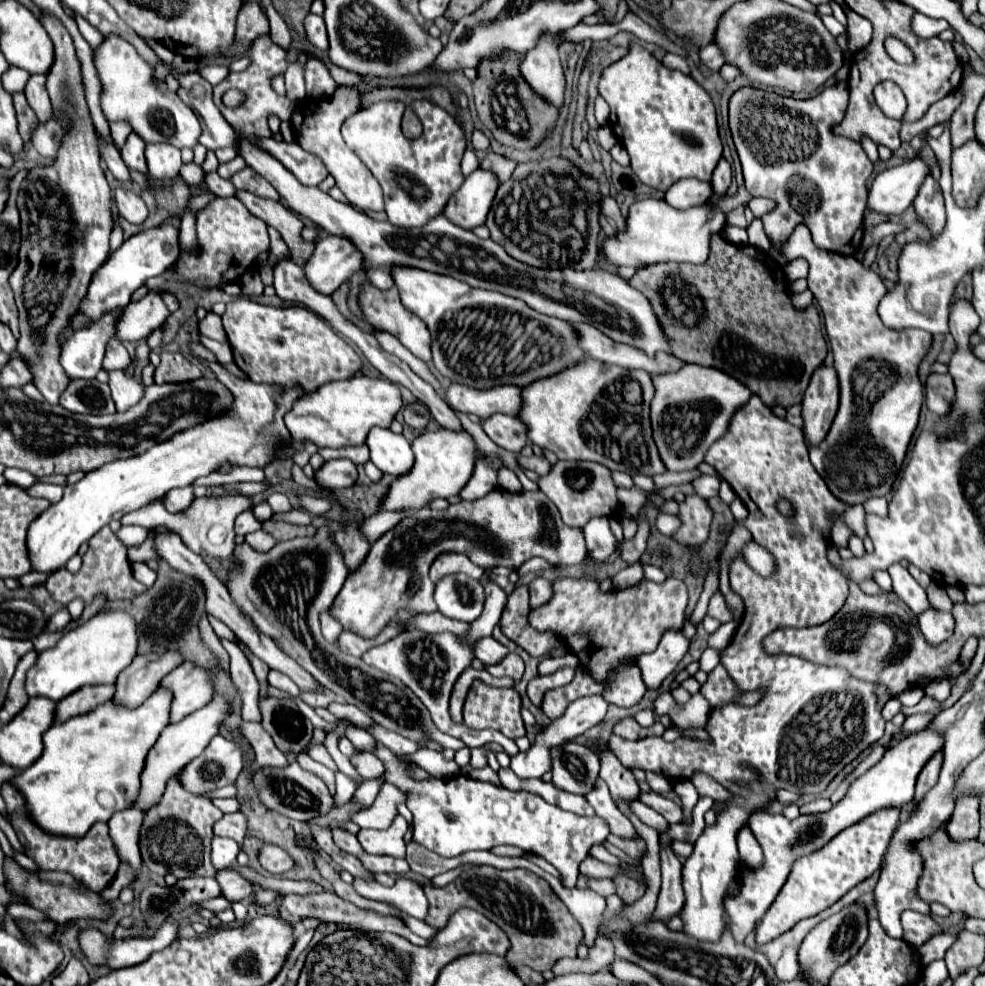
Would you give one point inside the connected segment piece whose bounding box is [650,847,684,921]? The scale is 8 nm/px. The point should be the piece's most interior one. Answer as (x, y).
(671, 898)

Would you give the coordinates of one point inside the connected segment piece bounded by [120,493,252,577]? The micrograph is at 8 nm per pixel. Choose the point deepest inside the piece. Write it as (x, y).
(207, 527)

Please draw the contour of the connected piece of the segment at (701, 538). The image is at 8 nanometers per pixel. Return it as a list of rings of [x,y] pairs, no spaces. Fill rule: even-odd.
[[[686,496],[679,505],[678,519],[680,529],[672,535],[672,541],[684,547],[698,547],[704,545],[710,537],[712,525],[712,509],[708,507],[707,500],[700,496]],[[690,505],[690,507],[688,507]]]

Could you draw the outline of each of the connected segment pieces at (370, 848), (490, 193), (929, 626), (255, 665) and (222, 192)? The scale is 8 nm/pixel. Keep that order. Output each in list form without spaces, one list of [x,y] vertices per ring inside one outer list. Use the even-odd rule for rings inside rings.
[[[396,815],[392,825],[388,829],[362,829],[358,833],[358,841],[364,847],[364,851],[374,855],[392,855],[394,851],[402,851],[402,857],[406,857],[406,845],[404,845],[404,833],[408,829],[408,823],[402,815]]]
[[[476,169],[448,199],[442,215],[448,217],[448,221],[454,221],[454,225],[460,225],[462,229],[474,229],[486,221],[496,189],[498,181],[494,173]]]
[[[930,607],[928,611],[918,615],[918,627],[928,643],[942,643],[954,633],[954,617],[952,613],[944,613]]]
[[[240,641],[240,649],[244,651],[244,655],[248,657],[248,661],[250,661],[250,665],[252,665],[252,669],[254,669],[254,673],[256,673],[256,677],[258,677],[258,681],[260,681],[260,695],[262,697],[266,697],[266,677],[268,677],[268,671],[270,671],[270,667],[262,661],[262,659],[258,659],[250,649],[248,649],[248,645],[246,643],[242,643]]]
[[[204,173],[204,183],[208,185],[208,189],[212,193],[216,193],[218,197],[232,197],[234,195],[234,187],[230,185],[230,181],[220,179],[218,173]]]

